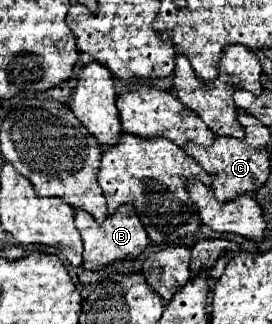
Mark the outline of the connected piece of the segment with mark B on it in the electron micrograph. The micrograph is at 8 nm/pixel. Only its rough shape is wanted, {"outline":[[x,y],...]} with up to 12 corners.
{"outline":[[134,206],[98,224],[76,210],[82,266],[136,258],[150,244]]}

